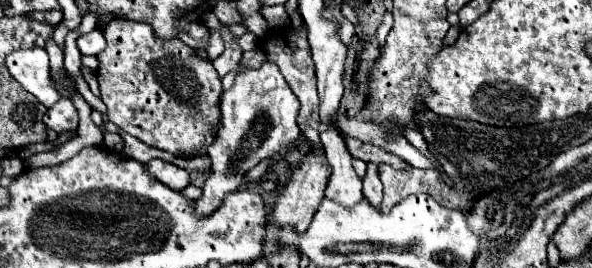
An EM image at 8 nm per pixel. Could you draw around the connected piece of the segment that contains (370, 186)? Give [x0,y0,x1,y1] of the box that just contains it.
[364,162,382,206]

